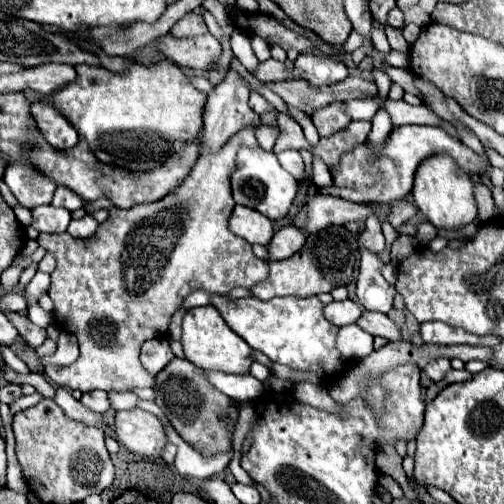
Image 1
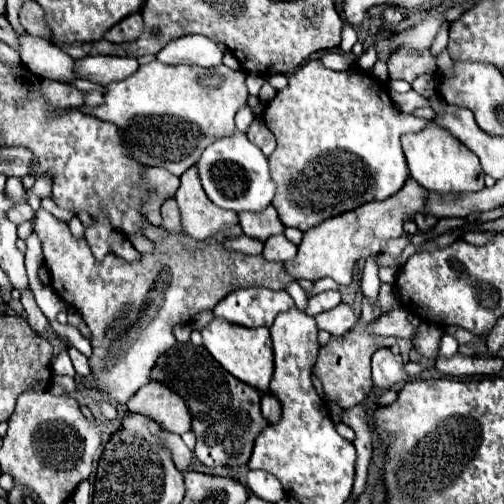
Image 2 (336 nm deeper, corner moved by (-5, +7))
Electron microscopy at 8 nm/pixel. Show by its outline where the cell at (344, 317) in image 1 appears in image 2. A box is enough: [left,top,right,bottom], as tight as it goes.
[307,292,341,316]

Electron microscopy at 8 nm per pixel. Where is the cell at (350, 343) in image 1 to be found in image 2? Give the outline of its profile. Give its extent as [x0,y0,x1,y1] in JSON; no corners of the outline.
[285,282,305,312]

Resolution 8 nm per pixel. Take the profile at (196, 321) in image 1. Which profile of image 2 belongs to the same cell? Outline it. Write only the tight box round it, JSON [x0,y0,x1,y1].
[201,318,273,390]

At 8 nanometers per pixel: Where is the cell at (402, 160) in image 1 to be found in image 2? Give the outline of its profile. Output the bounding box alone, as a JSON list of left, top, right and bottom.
[263,60,429,232]

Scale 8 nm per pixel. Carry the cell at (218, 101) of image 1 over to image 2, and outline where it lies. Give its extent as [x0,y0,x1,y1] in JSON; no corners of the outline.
[175,166,239,240]

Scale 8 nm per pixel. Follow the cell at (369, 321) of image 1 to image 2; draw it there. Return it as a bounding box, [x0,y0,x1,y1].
[315,304,357,336]

